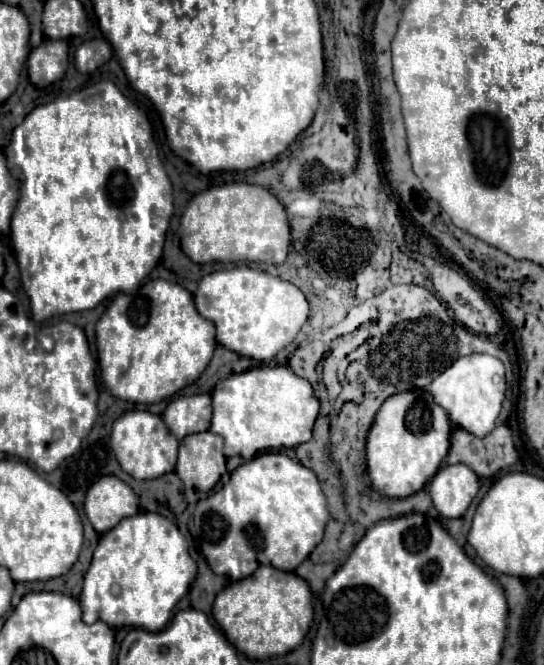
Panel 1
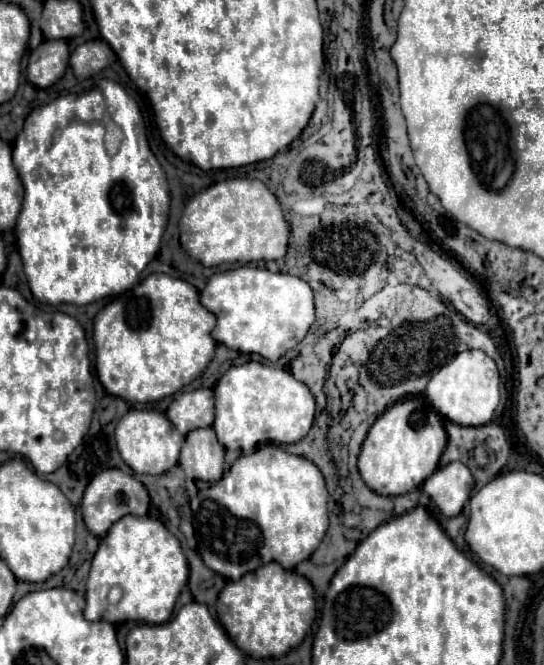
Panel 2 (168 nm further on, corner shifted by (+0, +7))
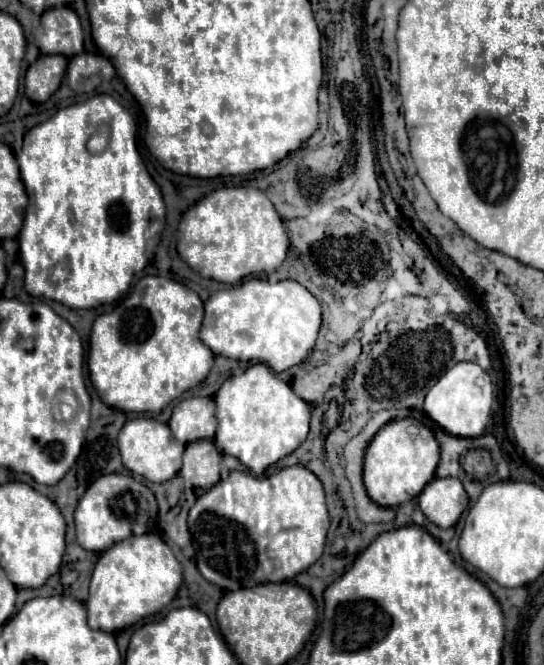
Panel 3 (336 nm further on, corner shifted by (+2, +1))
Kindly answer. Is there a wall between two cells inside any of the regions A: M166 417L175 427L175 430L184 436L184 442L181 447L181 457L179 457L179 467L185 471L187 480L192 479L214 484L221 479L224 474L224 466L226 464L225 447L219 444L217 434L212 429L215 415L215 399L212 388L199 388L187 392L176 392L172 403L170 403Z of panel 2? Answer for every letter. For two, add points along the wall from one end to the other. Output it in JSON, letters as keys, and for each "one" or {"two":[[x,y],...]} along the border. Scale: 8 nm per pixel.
{"A":{"two":[[211,426],[194,428],[184,436]]}}

